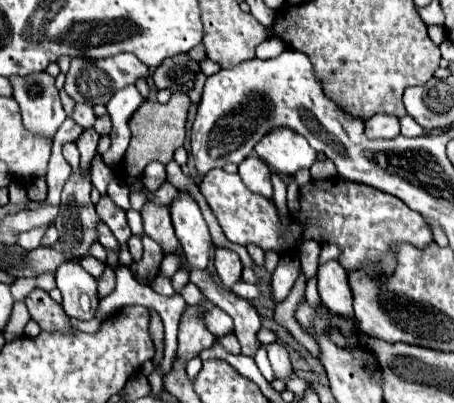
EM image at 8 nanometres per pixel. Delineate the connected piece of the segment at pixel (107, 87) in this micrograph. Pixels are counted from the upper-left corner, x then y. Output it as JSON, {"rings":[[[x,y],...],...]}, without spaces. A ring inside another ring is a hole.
{"rings":[[[116,54],[104,60],[88,60],[88,58],[74,58],[72,66],[66,74],[64,90],[74,102],[86,102],[86,104],[108,104],[108,100],[122,88],[136,84],[140,78],[148,78],[150,70],[144,66],[134,54]]]}

